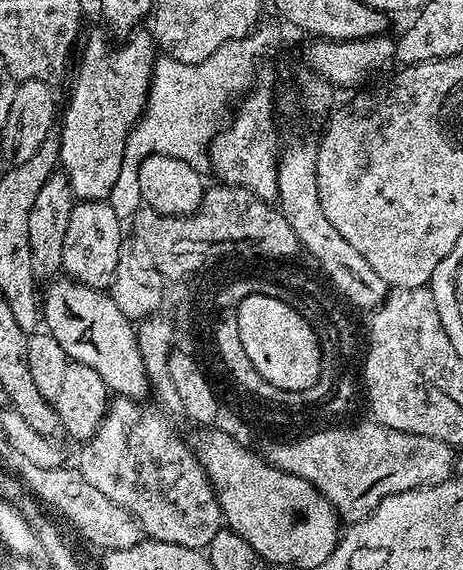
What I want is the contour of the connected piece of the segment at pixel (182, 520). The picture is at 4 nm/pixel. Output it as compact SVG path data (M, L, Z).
M116 397L111 400L108 415L104 419L104 423L96 431L93 439L87 440L83 444L84 447L80 451L80 463L78 462L78 470L82 473L82 477L86 477L86 481L90 481L90 485L95 485L97 489L106 497L110 497L110 501L114 501L117 505L122 505L122 509L126 509L126 513L130 513L140 523L140 530L149 539L157 539L163 543L173 543L174 545L182 545L189 547L195 551L206 549L210 545L210 541L214 541L214 533L222 530L222 512L220 502L216 499L216 491L212 488L208 481L208 474L204 472L204 466L200 463L199 454L180 436L180 431L176 428L176 423L163 411L160 407L155 407L152 401L141 401L138 399L130 399L127 397Z

